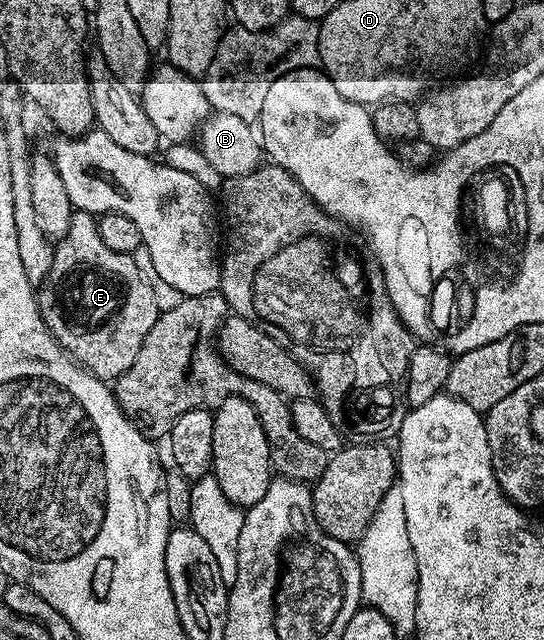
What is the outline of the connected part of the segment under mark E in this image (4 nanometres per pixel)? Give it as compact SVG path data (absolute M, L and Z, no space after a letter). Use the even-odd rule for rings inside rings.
M74 211L66 234L57 240L52 269L37 288L42 319L63 351L94 376L113 381L132 369L148 329L160 314L152 285L144 281L133 255L108 249L98 232L98 220L87 211Z

